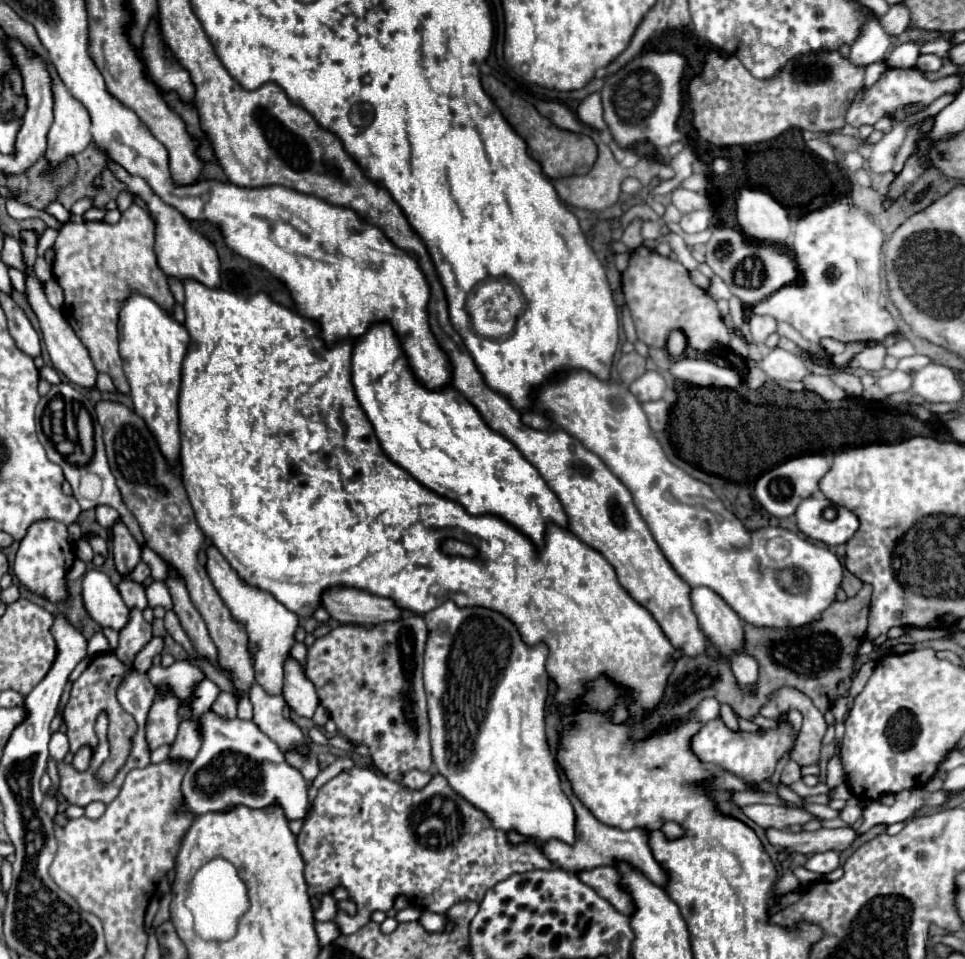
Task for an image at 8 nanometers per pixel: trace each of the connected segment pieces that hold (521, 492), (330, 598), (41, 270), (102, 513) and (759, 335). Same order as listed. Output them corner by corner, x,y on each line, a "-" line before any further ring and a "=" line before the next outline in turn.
375,324
373,328
369,328
369,332
353,346
351,366
353,388
357,378
355,396
361,408
365,410
369,422
373,424
383,452
395,464
405,468
425,488
443,498
459,502
471,516
491,514
505,520
507,524
515,526
521,534
525,534
537,550
543,550
545,546
545,532
549,524
557,524
561,528
569,526
569,518
559,498
539,476
537,468
529,464
507,438
493,432
483,422
481,414
453,386
447,386
441,392
429,392
415,380
399,346
399,340
395,338
395,332
389,328
389,324
=
331,586
321,596
321,606
329,616
341,624
361,624
373,626
383,622
399,620
403,608
391,598
373,596
361,588
349,586
=
37,258
35,273
40,281
50,281
53,279
51,264
47,260
43,260
43,258
=
97,506
95,512
97,512
97,522
103,528
111,528
117,522
117,518
119,518
117,510
115,508
109,508
109,506
=
751,316
749,318
749,332
755,344
763,344
763,340
777,330
777,320
773,316

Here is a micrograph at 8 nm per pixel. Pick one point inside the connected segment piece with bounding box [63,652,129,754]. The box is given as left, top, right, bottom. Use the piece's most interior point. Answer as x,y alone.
95,689

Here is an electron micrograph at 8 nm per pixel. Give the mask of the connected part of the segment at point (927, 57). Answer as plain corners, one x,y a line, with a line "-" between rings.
921,54
917,60
917,68
921,72
937,72
939,70
939,56
935,54

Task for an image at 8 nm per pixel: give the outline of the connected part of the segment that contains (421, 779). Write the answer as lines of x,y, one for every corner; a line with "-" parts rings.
411,770
411,772
407,772
407,774
403,776
401,784
403,784
403,786
407,786
407,788
413,788
413,790
417,790
417,788
423,788
423,786
425,786
429,780
431,780
431,772

